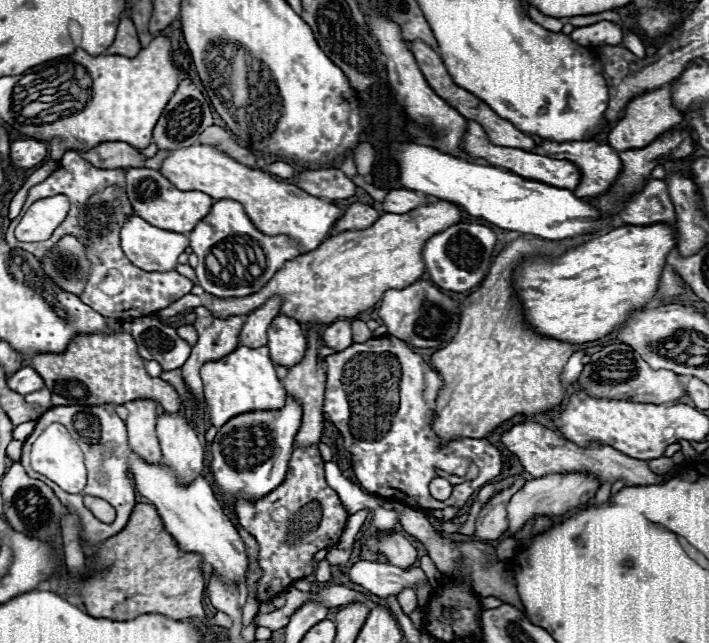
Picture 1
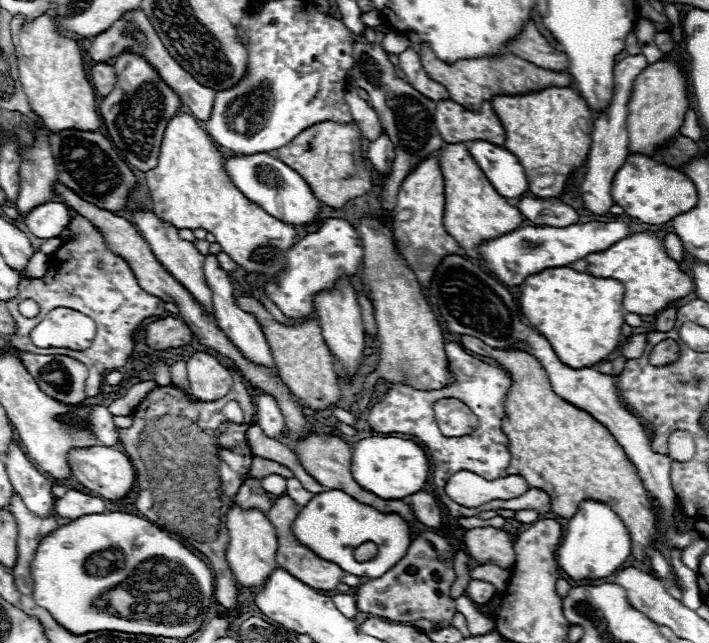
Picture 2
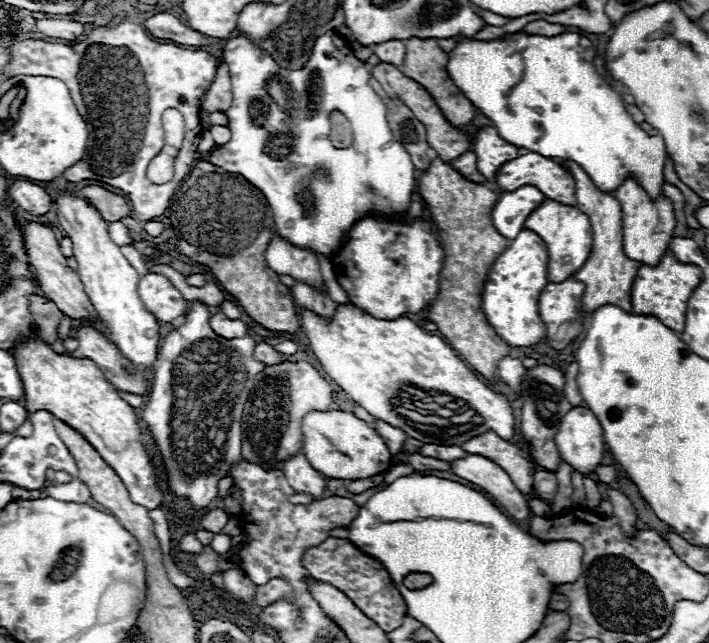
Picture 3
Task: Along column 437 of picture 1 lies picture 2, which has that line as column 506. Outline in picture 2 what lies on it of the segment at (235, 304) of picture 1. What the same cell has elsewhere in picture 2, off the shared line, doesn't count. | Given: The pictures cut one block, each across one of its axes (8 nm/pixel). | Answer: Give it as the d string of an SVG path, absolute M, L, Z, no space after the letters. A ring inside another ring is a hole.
M446 144L440 150L440 168L446 194L444 226L448 234L456 238L456 242L464 248L464 252L470 258L478 260L480 254L476 254L476 246L480 246L480 242L488 242L488 238L500 238L500 234L516 230L522 224L524 216L516 206L510 206L506 198L494 190L464 144Z

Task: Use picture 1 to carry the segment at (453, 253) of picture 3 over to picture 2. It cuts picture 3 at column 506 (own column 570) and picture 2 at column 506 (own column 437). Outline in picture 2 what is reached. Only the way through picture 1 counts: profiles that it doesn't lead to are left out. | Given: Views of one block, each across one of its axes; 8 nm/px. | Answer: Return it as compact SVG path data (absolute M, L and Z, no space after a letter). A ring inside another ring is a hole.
M466 334L460 336L460 344L470 352L494 358L512 376L512 388L506 398L506 416L502 420L502 430L510 440L512 454L507 475L522 476L530 488L544 490L550 496L550 510L560 518L572 518L576 506L580 506L584 498L612 506L630 532L632 556L640 562L646 561L644 550L660 536L656 506L644 488L636 466L608 428L588 412L554 394L546 370L528 352L500 352Z

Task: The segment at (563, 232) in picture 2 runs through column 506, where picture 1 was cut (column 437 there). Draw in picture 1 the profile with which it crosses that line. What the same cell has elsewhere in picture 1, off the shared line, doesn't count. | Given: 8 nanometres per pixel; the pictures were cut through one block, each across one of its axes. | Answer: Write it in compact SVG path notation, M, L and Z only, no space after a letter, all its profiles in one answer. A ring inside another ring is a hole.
M458 222L450 228L434 234L426 242L424 252L422 252L428 278L438 288L454 290L454 292L464 292L464 290L470 290L470 288L478 286L484 280L484 276L488 274L494 244L496 244L496 234L482 224Z

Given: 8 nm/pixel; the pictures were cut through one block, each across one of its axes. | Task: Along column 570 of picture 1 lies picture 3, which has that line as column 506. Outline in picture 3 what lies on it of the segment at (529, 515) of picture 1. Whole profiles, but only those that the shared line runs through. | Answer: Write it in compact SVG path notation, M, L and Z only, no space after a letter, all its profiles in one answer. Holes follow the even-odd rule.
M468 454L450 462L450 468L460 478L466 478L486 490L494 502L506 508L516 520L524 522L530 518L530 508L526 496L514 486L510 476L492 460L480 454Z

